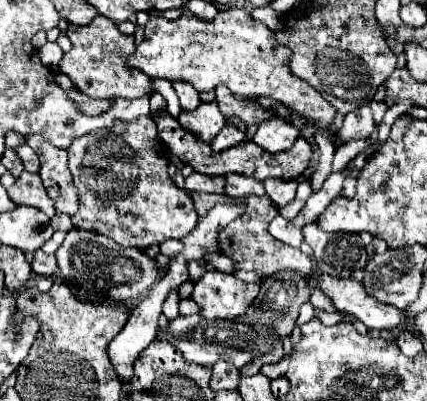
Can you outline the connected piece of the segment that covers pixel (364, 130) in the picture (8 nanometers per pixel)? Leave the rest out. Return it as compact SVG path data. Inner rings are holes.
M359 105L355 111L345 115L345 121L337 133L337 139L341 143L349 143L353 139L367 139L375 133L375 121L371 115L369 105Z

